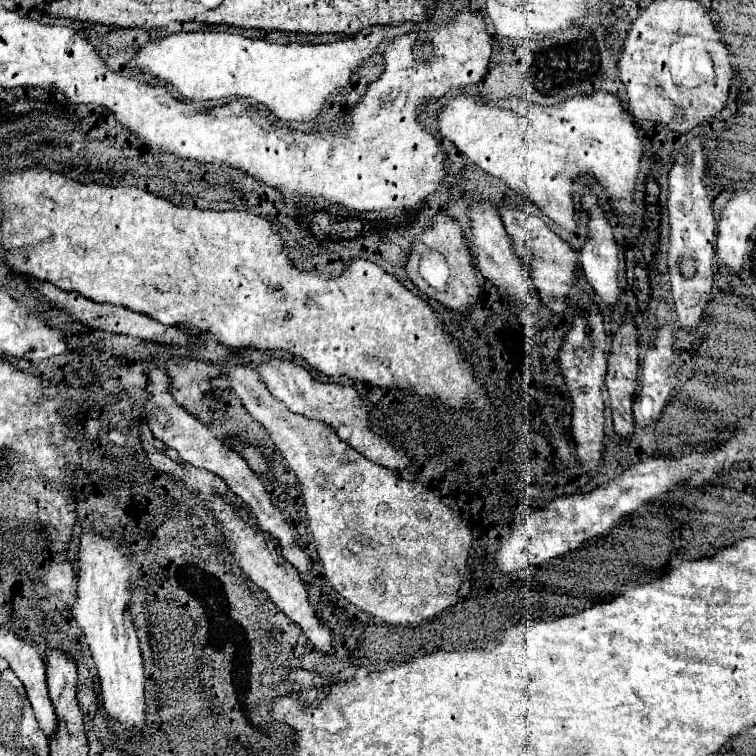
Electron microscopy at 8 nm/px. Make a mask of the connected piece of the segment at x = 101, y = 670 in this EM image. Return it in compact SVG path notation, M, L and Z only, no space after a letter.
M82 535L80 545L72 547L72 565L78 577L76 601L72 617L78 623L84 643L92 655L100 679L100 699L104 711L114 721L114 727L136 733L146 727L144 719L144 661L138 645L138 635L128 613L130 583L136 573L134 565L126 561L126 549L120 549L122 535L96 537Z

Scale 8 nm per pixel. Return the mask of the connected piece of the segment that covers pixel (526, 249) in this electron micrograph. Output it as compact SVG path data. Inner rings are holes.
M500 201L496 205L496 211L506 227L506 233L510 235L510 243L514 247L514 251L518 251L520 257L526 257L528 255L528 261L532 257L542 257L542 273L534 273L534 283L538 287L538 293L540 293L540 299L542 303L554 311L554 313L564 313L566 309L566 297L568 297L568 291L570 291L570 285L574 283L574 273L576 273L576 267L580 265L580 259L576 255L576 251L570 249L570 245L566 241L562 241L540 217L536 215L530 215L528 211L524 209L516 209L514 205L508 205L504 201Z

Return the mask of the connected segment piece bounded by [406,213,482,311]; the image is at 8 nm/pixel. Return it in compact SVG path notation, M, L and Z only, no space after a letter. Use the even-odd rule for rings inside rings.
M436 213L432 219L430 219L430 225L424 229L424 233L420 233L414 243L412 243L412 249L408 251L408 257L406 257L406 275L408 279L420 289L424 291L426 295L434 297L436 301L456 309L456 311L468 311L470 305L480 297L480 291L482 291L482 283L480 283L480 277L476 275L476 267L472 263L472 257L466 249L466 233L462 233L462 227L458 221L454 221L452 217L444 215L444 213ZM426 255L440 255L448 269L450 269L450 279L448 279L448 285L444 291L438 291L436 287L432 287L428 281L426 281Z

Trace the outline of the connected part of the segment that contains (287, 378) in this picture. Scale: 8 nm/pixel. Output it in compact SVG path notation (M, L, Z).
M268 359L262 365L252 365L252 367L258 371L260 381L278 401L282 401L286 407L290 407L298 415L330 425L336 431L336 435L342 437L342 441L352 445L352 449L366 455L374 463L380 463L384 467L394 467L394 469L406 469L410 465L410 459L400 451L398 443L388 443L386 439L372 433L368 407L362 403L360 395L352 387L322 383L314 379L304 367L298 367L286 359Z

